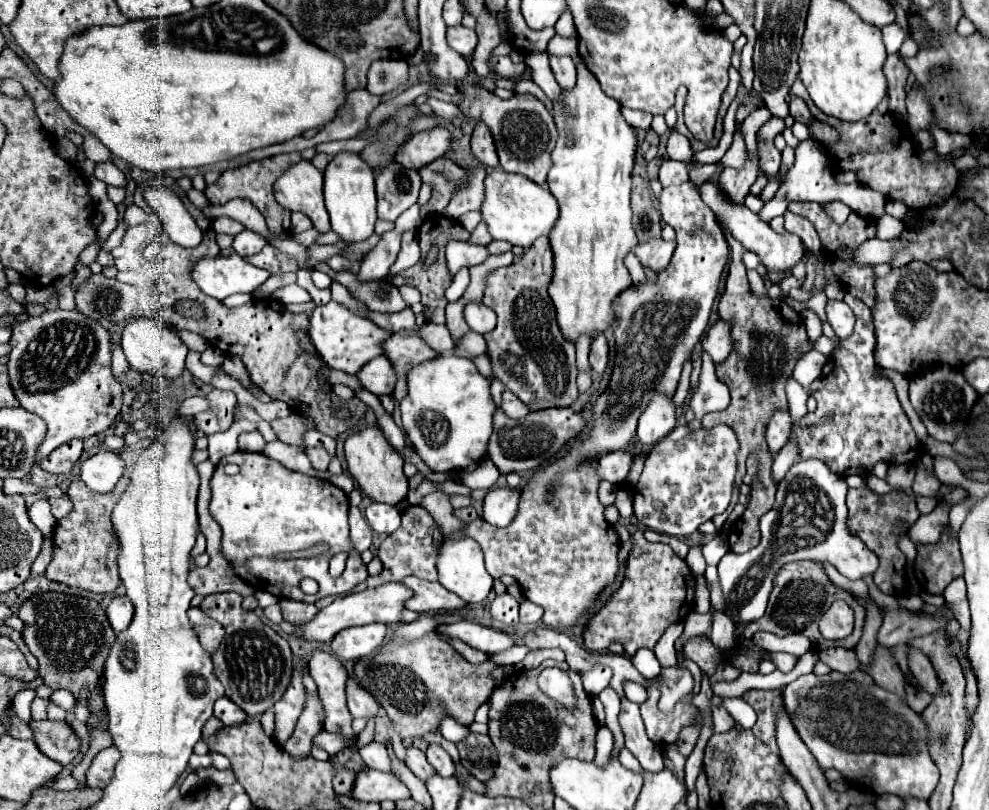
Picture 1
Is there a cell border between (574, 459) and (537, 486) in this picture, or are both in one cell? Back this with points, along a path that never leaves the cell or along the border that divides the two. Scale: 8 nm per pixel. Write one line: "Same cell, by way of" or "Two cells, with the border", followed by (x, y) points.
Same cell, by way of (555, 469)

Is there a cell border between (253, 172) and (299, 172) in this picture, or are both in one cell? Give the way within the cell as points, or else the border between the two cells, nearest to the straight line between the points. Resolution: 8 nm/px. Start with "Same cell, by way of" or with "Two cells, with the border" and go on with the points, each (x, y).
Two cells, with the border (291, 212), (275, 200), (273, 184), (276, 182), (276, 179), (280, 178), (280, 175), (283, 175), (283, 172), (288, 167), (303, 160)

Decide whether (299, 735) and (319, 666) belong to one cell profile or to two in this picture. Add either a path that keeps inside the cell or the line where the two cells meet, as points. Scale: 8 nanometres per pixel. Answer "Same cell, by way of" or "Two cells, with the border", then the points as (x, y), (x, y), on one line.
Two cells, with the border (316, 693), (319, 694), (321, 702), (324, 704), (325, 709), (325, 721), (323, 730)

